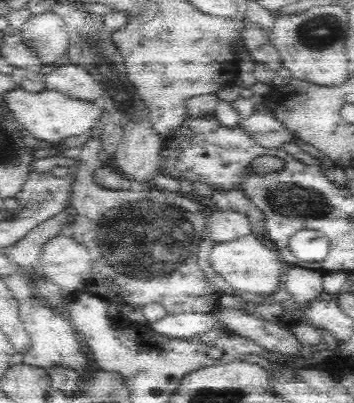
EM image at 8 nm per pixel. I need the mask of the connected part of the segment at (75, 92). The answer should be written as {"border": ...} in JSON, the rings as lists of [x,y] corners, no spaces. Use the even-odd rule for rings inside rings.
{"border":[[[68,64],[56,67],[44,75],[46,87],[75,102],[94,103],[99,97],[104,97],[102,84],[93,80],[87,70],[77,65]]]}

